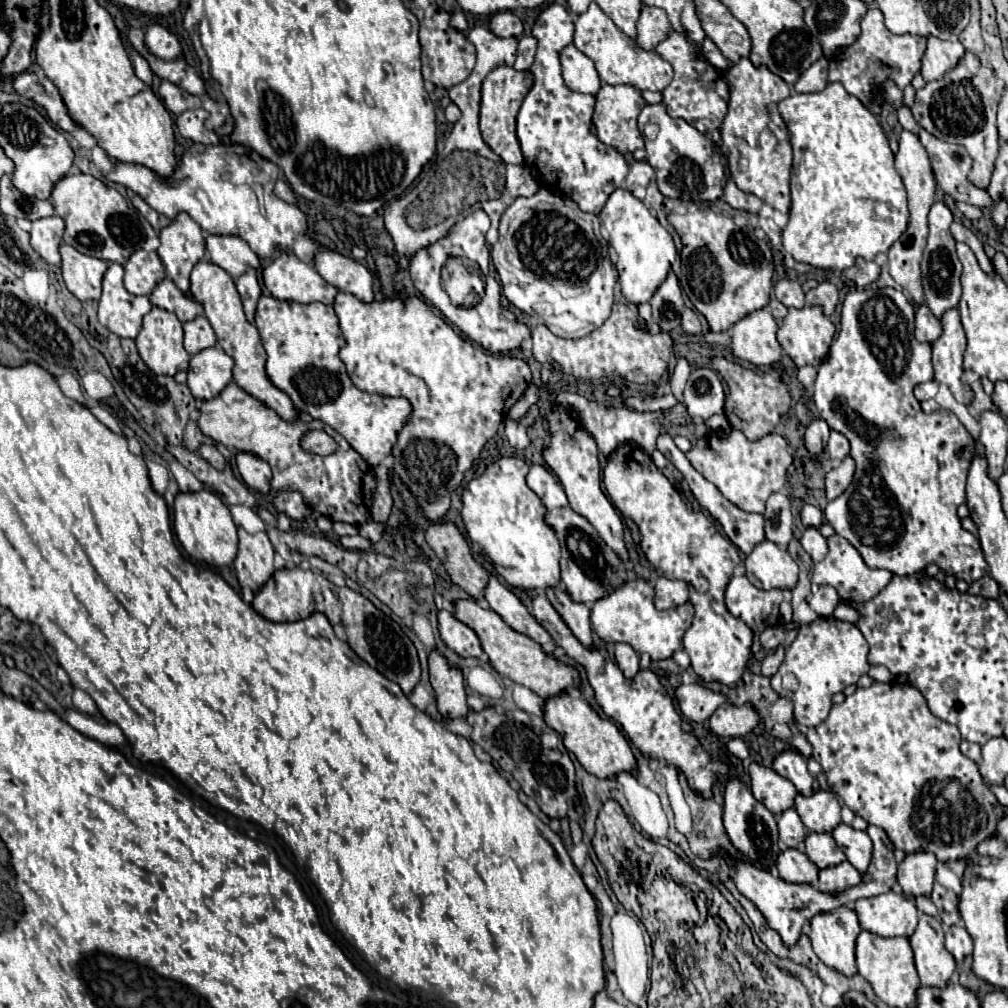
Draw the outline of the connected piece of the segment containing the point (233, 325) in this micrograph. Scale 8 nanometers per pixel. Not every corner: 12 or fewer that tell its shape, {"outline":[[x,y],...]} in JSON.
{"outline":[[211,262],[191,274],[217,346],[235,360],[233,382],[283,420],[291,398],[265,374],[267,354],[247,322],[233,278]]}

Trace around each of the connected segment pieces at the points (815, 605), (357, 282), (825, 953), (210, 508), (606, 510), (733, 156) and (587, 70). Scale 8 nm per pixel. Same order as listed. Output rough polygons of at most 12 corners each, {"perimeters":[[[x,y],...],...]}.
{"perimeters":[[[819,586],[809,606],[829,618],[839,604],[831,586]],[[333,250],[315,270],[337,290],[373,302],[373,276],[361,262]],[[841,906],[811,920],[819,960],[851,978],[861,928]],[[177,494],[173,528],[193,560],[237,556],[237,526],[219,496]],[[551,418],[545,462],[571,508],[623,560],[623,522],[601,490],[597,444]],[[749,58],[725,72],[721,154],[743,192],[787,214],[789,86]],[[573,44],[561,52],[563,80],[573,92],[599,92],[593,62]]]}

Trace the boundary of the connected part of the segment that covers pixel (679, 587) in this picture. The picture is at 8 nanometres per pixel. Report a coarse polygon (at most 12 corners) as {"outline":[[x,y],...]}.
{"outline":[[659,576],[655,582],[655,606],[675,608],[689,600],[683,580]]}

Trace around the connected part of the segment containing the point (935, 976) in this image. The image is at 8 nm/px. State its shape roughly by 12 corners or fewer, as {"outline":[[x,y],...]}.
{"outline":[[921,916],[909,942],[921,984],[945,988],[955,958],[929,916]]}

